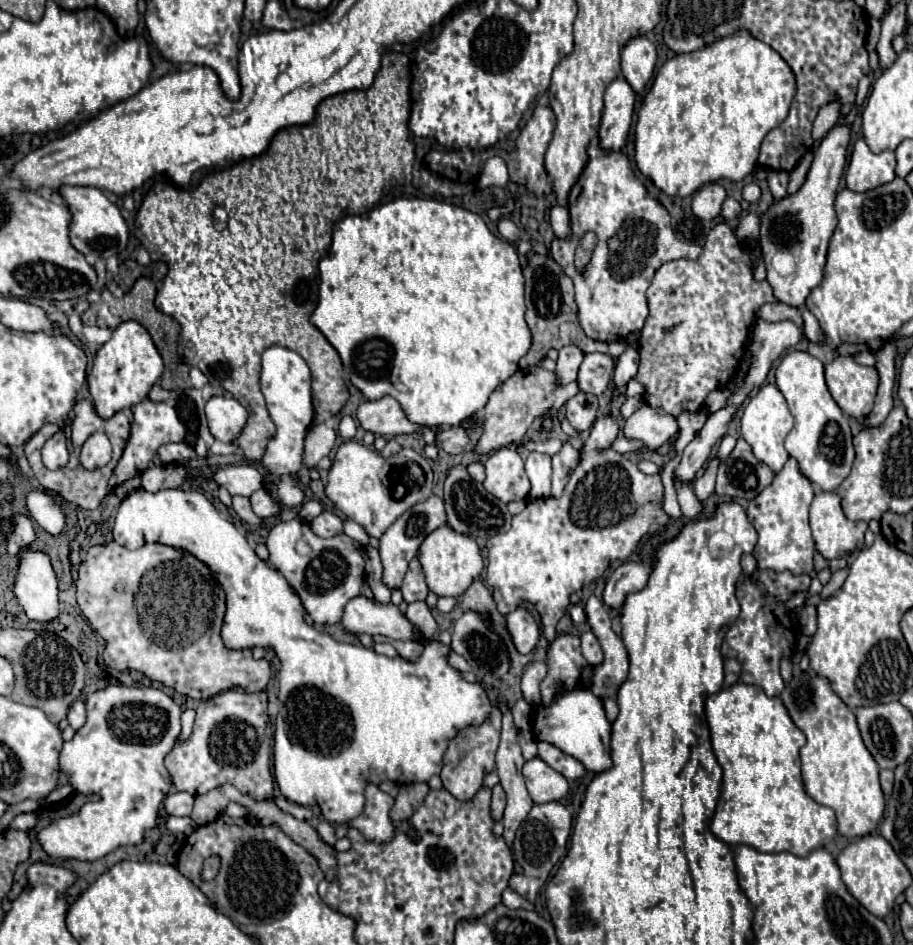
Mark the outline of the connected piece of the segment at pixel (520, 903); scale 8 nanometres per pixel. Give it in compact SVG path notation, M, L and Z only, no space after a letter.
M506 890L504 894L502 894L502 902L508 906L508 908L512 908L512 910L516 910L516 908L528 908L528 910L534 910L534 904L530 904L528 900L524 900L520 894L516 894L514 890Z

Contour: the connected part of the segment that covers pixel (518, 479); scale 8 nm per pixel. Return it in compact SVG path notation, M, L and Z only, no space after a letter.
M498 448L486 460L484 488L502 502L524 500L530 492L530 482L524 472L524 462L514 448Z

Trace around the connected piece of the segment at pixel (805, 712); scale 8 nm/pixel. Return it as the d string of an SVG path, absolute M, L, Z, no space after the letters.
M810 670L794 672L792 682L782 692L782 702L808 740L800 750L804 790L808 796L836 812L838 832L842 836L854 838L874 832L884 814L884 794L878 782L880 768L862 742L854 712L832 692L826 678Z

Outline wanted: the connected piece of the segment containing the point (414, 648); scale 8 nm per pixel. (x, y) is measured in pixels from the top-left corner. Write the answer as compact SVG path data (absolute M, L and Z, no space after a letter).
M376 636L376 640L378 642L388 642L388 644L392 644L396 650L398 650L398 654L400 654L400 658L404 658L404 660L416 660L420 654L422 654L422 650L424 650L424 644L420 642L420 640L390 640L390 638L386 638L386 636Z

